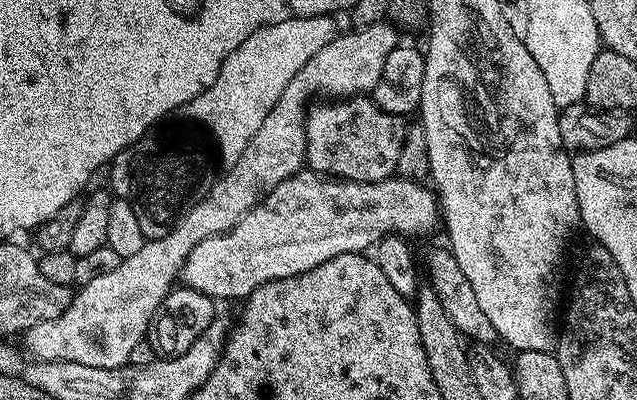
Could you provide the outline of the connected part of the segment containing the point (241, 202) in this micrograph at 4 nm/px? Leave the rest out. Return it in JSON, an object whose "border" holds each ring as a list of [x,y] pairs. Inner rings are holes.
{"border":[[[377,21],[375,25],[364,25],[354,27],[349,30],[339,32],[337,37],[332,39],[296,75],[290,77],[288,87],[280,91],[280,99],[276,99],[276,107],[272,107],[265,117],[264,123],[260,123],[256,135],[248,139],[248,147],[244,147],[244,155],[236,159],[234,165],[225,170],[223,177],[219,176],[210,190],[200,199],[190,210],[181,217],[164,235],[155,241],[147,241],[136,255],[128,255],[122,259],[120,267],[109,275],[99,275],[92,279],[92,283],[81,286],[73,294],[70,306],[64,310],[56,319],[44,319],[36,323],[36,327],[26,330],[24,340],[26,340],[25,352],[36,361],[63,361],[64,363],[82,363],[84,367],[108,367],[115,369],[129,362],[132,350],[136,343],[147,340],[150,332],[150,320],[156,315],[156,307],[170,290],[175,288],[179,280],[184,263],[188,255],[192,255],[192,247],[196,243],[204,243],[212,235],[227,233],[236,223],[240,223],[242,216],[252,207],[256,207],[263,197],[270,192],[284,179],[292,175],[301,173],[306,165],[306,115],[308,106],[315,99],[345,99],[355,95],[366,95],[374,90],[376,83],[380,83],[380,75],[384,71],[384,59],[392,55],[392,51],[400,43],[400,33],[395,26],[386,21]]]}

